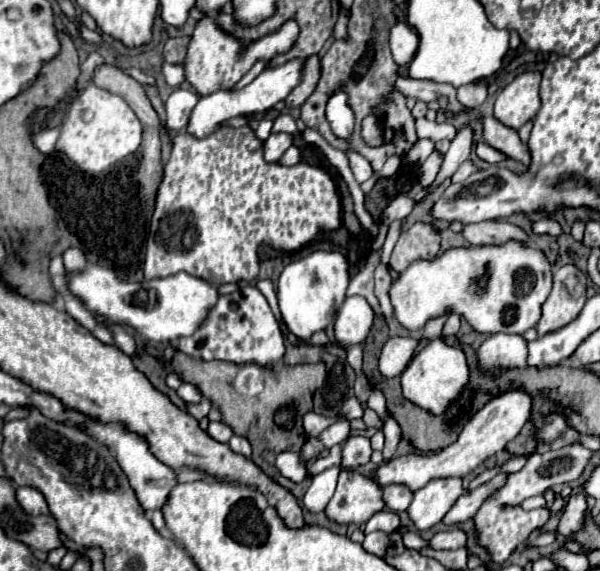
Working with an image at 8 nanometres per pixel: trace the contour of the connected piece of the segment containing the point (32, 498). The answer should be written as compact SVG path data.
M23 486L17 490L17 500L19 504L23 506L23 510L31 516L39 516L39 514L49 514L49 508L47 508L47 502L45 502L45 496L35 490L35 488L29 488L29 486Z

